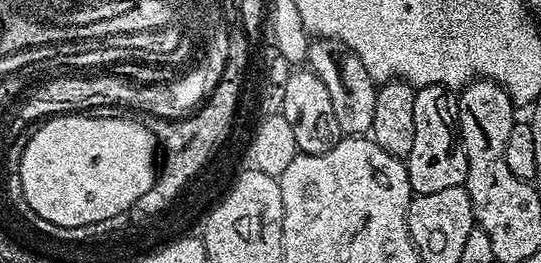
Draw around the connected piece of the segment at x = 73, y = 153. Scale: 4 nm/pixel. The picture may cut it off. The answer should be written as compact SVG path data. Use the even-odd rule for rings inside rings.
M53 115L44 123L46 125L41 125L34 133L28 134L28 141L21 159L21 183L27 203L47 223L57 221L60 225L82 226L85 221L93 221L96 217L105 217L108 211L115 211L116 208L122 209L122 204L131 200L146 185L147 179L151 176L151 155L159 150L159 146L153 136L152 128L148 124L140 125L139 122L132 121L131 118L124 117L124 115L118 115L115 118L99 118L96 115Z

